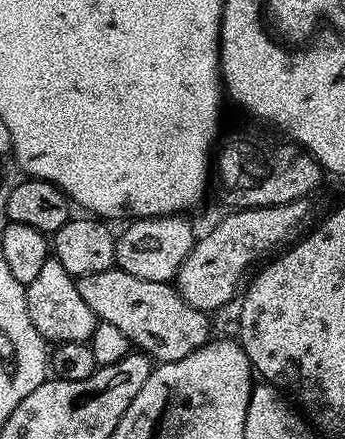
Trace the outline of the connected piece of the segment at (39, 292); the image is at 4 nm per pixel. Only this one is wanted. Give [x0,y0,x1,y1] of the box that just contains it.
[26,256,99,343]

